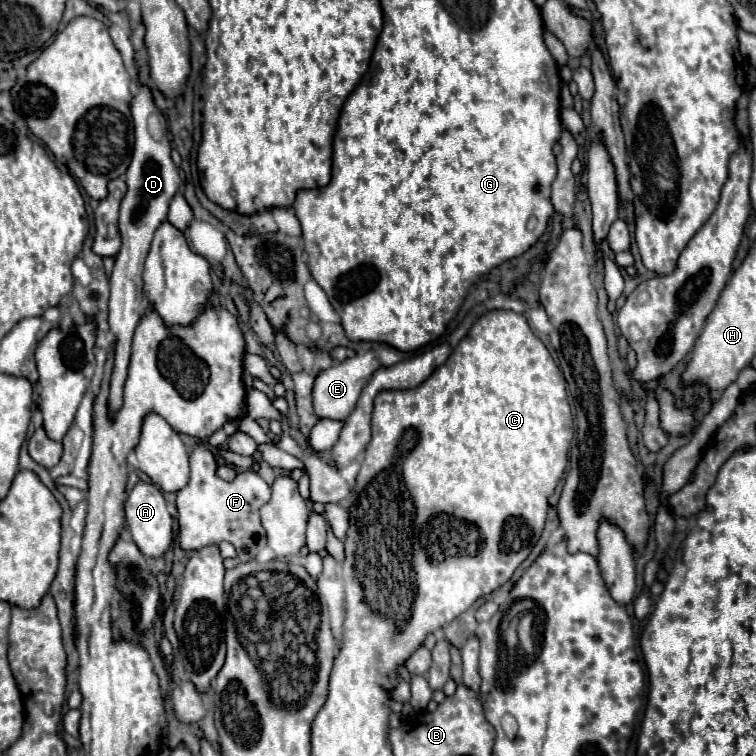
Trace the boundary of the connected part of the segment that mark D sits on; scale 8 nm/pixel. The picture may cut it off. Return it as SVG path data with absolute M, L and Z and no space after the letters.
M137 22L137 28L133 30L131 42L135 46L135 66L137 66L137 86L139 94L133 98L131 114L135 124L135 148L133 158L127 168L127 194L121 202L121 218L119 218L119 230L123 236L121 252L115 258L115 268L111 274L111 300L109 300L109 328L115 338L115 350L113 350L113 372L109 382L109 418L115 416L115 412L123 404L123 384L127 380L127 368L129 368L129 356L131 356L131 342L133 332L141 318L141 302L143 302L143 264L145 256L149 252L149 244L153 240L155 230L165 222L167 208L175 192L181 188L181 176L177 172L177 166L171 160L171 146L165 138L165 118L161 116L159 108L153 104L151 92L145 84L149 78L149 66L147 66L147 52L143 44L145 28L141 22Z

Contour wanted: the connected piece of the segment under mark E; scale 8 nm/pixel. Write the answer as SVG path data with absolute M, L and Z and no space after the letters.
M369 350L357 358L347 358L343 362L333 364L327 370L321 370L313 384L313 412L317 418L333 418L333 420L345 420L359 400L359 394L363 386L369 382L369 376L379 368L379 360Z

